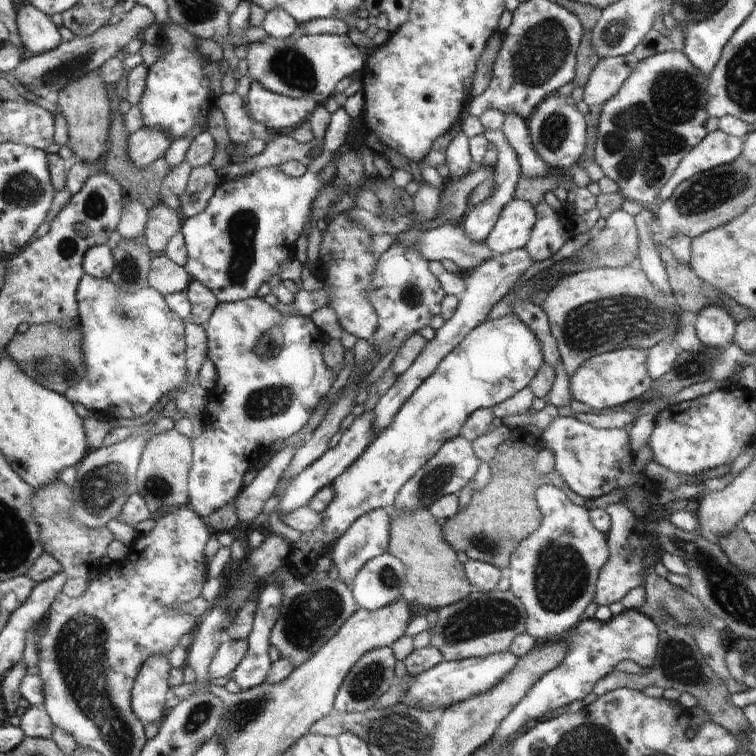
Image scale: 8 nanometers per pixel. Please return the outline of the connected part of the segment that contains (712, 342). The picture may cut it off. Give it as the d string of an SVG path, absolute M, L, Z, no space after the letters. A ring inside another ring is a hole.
M708 306L698 312L695 330L704 346L722 350L733 342L737 323L726 308Z

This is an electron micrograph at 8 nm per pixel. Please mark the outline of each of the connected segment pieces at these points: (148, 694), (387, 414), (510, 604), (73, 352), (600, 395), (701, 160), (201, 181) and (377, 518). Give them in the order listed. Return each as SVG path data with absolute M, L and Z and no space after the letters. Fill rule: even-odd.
M170 654L152 656L136 680L133 706L145 724L154 724L168 713L166 702L172 692L170 687L172 669Z
M522 247L506 254L496 255L486 262L482 262L482 266L478 266L473 271L469 272L466 278L466 285L462 296L458 299L458 306L452 314L450 320L445 320L444 324L435 331L434 338L426 343L422 352L418 354L416 360L412 362L412 366L402 374L397 376L396 382L386 391L378 400L374 408L371 410L372 416L372 432L379 435L384 432L384 428L390 426L392 418L400 407L414 391L428 378L436 367L444 358L448 356L455 348L474 330L488 319L493 306L498 303L503 297L508 295L508 292L514 288L514 284L520 280L522 276L537 263L534 258L530 258L530 252L526 252L526 248Z
M510 590L480 591L471 593L457 603L437 609L437 621L429 628L432 648L442 653L444 661L458 661L468 658L484 658L506 652L514 638L526 630L528 610L524 602Z
M56 322L31 325L25 333L18 332L14 336L12 343L8 346L8 354L18 362L22 372L26 372L32 380L36 380L38 384L50 390L68 395L87 375L83 338L82 322L74 328L56 324Z
M622 348L608 353L601 353L586 360L577 372L570 376L570 394L572 399L582 402L594 410L604 410L614 406L622 406L634 398L640 398L652 386L648 370L646 370L646 352L642 348Z
M722 130L707 132L676 167L668 182L660 188L660 200L670 199L682 182L701 172L713 170L724 164L732 164L741 156L744 140L741 137L726 134Z
M211 165L191 168L188 192L180 196L179 212L184 221L190 220L191 216L202 212L208 206L210 197L221 181Z
M377 508L357 519L349 530L333 544L333 548L330 550L333 569L338 571L338 580L342 580L346 586L352 586L352 580L356 578L358 572L369 560L388 552L391 531L392 519L387 509Z

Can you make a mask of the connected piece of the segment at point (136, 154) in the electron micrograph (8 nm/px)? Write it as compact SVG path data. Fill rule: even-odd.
M145 126L131 134L130 156L138 168L147 168L157 158L164 157L170 148L170 138L156 128Z

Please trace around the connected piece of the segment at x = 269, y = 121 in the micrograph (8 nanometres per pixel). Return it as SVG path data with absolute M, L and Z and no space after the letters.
M254 78L251 80L246 105L252 120L279 131L298 127L305 121L311 120L318 105L315 101L290 98L272 92Z

